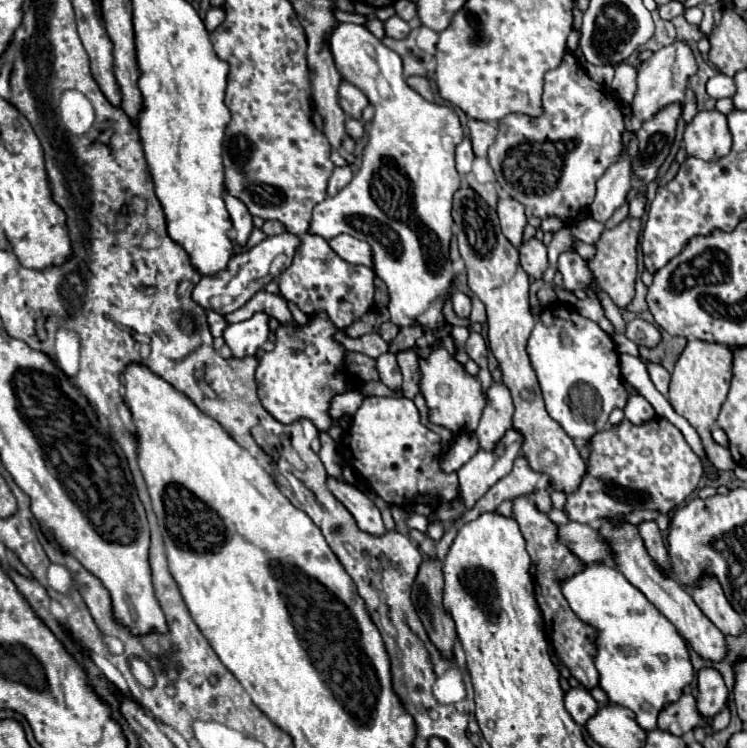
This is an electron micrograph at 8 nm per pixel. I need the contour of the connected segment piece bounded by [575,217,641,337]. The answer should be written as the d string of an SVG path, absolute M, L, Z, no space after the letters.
M627 217L625 221L621 221L613 229L603 229L599 241L595 243L595 249L597 249L595 257L587 261L589 271L593 273L593 281L589 283L589 289L585 289L587 297L575 303L577 313L581 313L583 317L601 325L601 329L605 329L605 333L609 333L609 337L613 337L615 331L613 331L613 325L609 323L609 319L605 317L605 311L603 311L601 301L599 301L599 293L607 293L619 309L625 309L633 301L633 297L635 297L635 279L637 279L639 231L641 231L641 219L635 219L635 217Z

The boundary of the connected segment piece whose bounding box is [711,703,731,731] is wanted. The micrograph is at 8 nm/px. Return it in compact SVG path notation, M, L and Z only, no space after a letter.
M729 703L725 705L725 709L721 713L717 713L717 717L713 717L711 721L711 731L721 731L729 725L729 719L731 719L731 711L729 711Z

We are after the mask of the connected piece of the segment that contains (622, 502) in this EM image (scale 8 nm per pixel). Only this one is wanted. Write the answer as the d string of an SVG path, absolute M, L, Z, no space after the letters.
M653 417L653 421L647 421L645 425L633 425L625 419L617 425L607 425L605 429L601 429L601 433L595 433L591 437L589 459L585 463L585 477L581 479L581 485L567 495L565 505L565 511L571 517L571 521L577 523L595 523L611 519L615 515L627 515L639 509L647 509L659 513L655 521L659 529L664 531L670 524L669 513L687 501L687 497L697 489L703 477L699 457L693 453L693 449L689 449L681 431L663 417Z

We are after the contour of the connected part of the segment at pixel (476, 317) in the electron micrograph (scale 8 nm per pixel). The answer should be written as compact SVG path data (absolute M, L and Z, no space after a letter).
M473 297L473 311L471 311L471 315L469 315L469 321L471 321L471 323L481 323L481 325L487 323L485 307L483 307L483 303L481 303L477 297Z

